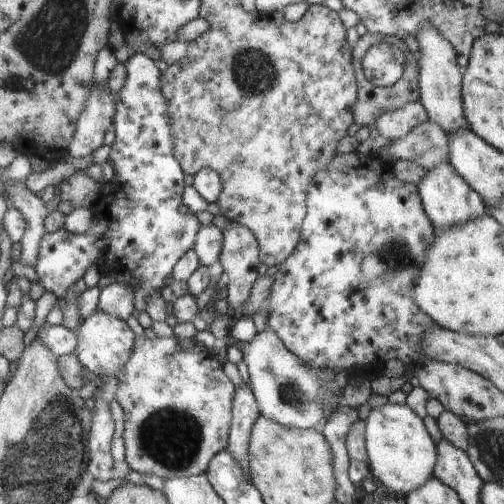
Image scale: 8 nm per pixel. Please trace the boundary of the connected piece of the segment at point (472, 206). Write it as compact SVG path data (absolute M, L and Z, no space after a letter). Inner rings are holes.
M450 163L440 164L432 170L427 170L426 176L418 182L417 187L424 212L430 219L436 234L444 232L456 224L466 224L470 220L478 220L488 214L488 208L480 196L466 184L460 174L456 174L456 170L452 168Z

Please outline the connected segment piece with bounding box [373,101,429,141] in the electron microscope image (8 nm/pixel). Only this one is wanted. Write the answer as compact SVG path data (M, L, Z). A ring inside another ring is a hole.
M418 101L406 104L404 108L394 110L394 112L384 112L382 116L378 116L373 127L376 126L380 136L394 141L410 134L412 128L418 128L420 124L424 124L428 120L429 116L426 114L426 110Z

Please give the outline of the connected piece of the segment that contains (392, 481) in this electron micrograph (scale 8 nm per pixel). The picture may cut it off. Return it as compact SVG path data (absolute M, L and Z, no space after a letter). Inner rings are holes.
M384 403L373 407L365 419L365 447L373 476L386 493L407 497L424 486L433 474L436 464L436 444L430 437L423 419L408 405Z

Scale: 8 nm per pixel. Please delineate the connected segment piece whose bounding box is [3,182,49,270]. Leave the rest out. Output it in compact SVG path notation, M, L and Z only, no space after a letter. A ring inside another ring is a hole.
M12 182L3 186L5 198L8 198L7 206L18 209L25 220L25 233L21 240L21 253L17 257L23 266L33 267L38 260L38 250L42 236L44 236L44 218L48 216L46 203L42 202L39 195L34 194L25 182Z

